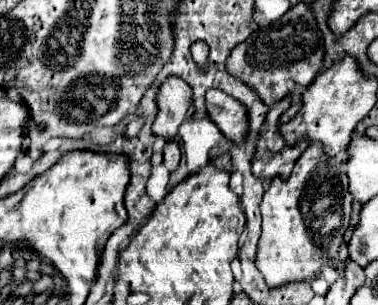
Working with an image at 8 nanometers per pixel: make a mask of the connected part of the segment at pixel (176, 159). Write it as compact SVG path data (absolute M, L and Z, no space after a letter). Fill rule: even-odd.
M166 142L164 146L164 166L168 168L168 172L174 172L180 164L180 148L176 142Z

